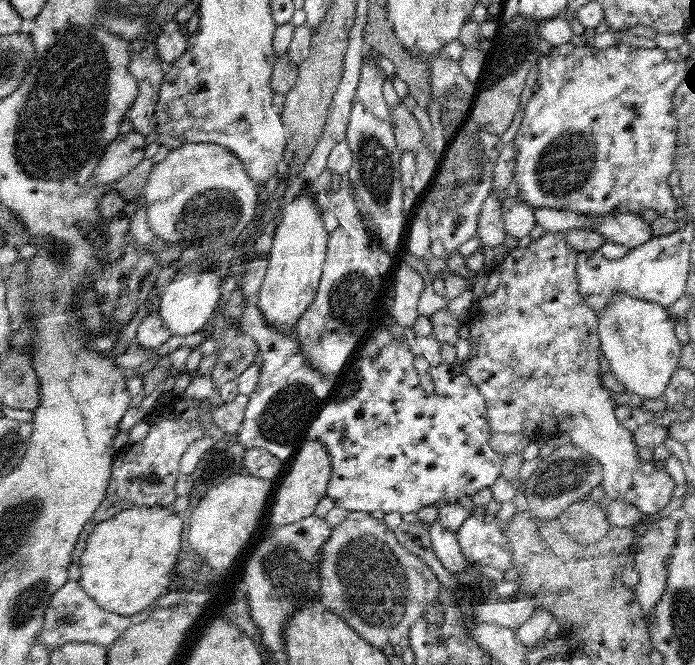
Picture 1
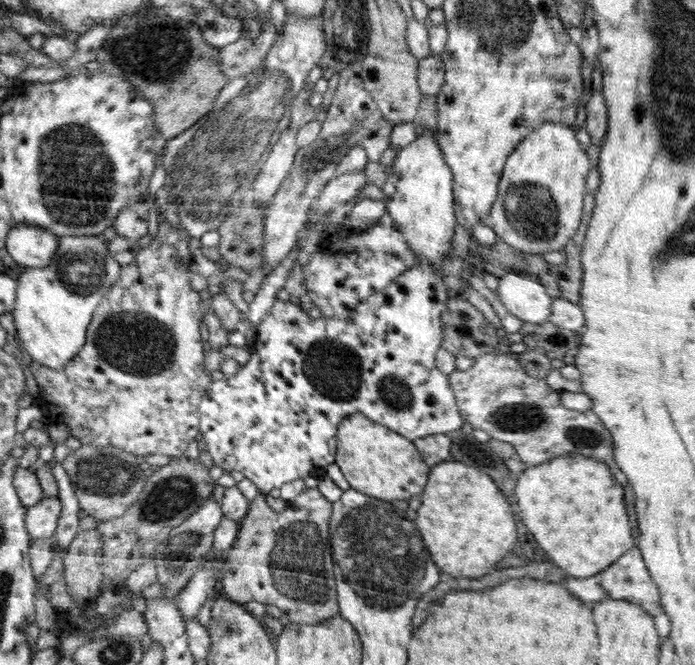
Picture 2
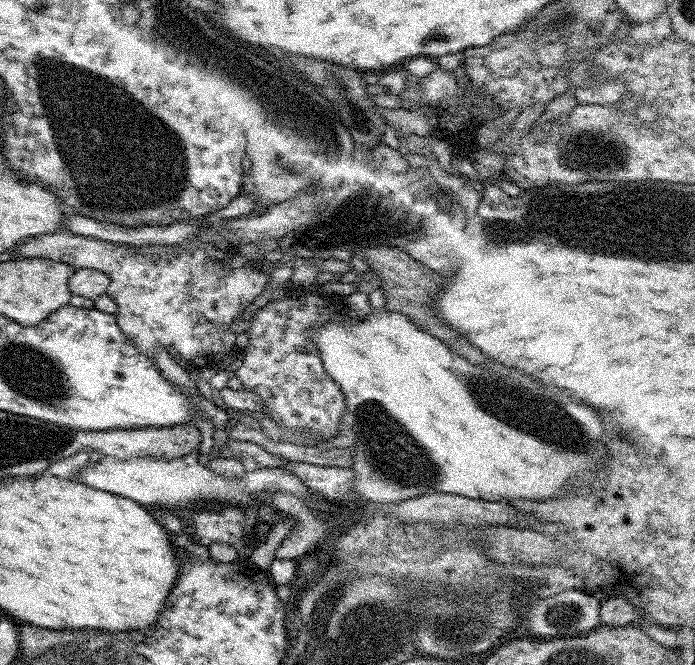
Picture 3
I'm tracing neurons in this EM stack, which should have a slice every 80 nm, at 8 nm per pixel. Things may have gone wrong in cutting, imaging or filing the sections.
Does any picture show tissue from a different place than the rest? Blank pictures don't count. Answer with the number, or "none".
3

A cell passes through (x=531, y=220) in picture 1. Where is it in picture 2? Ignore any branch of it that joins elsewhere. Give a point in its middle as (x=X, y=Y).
(x=131, y=221)

